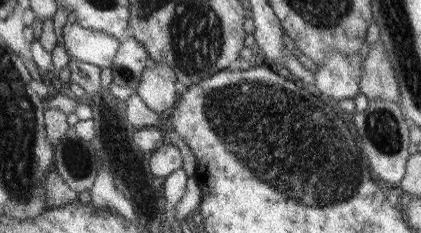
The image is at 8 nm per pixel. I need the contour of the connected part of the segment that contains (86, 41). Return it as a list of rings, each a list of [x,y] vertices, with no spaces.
[[[77,22],[61,28],[62,42],[67,56],[93,64],[97,68],[109,68],[111,60],[119,47],[119,42],[105,32],[84,28]]]

